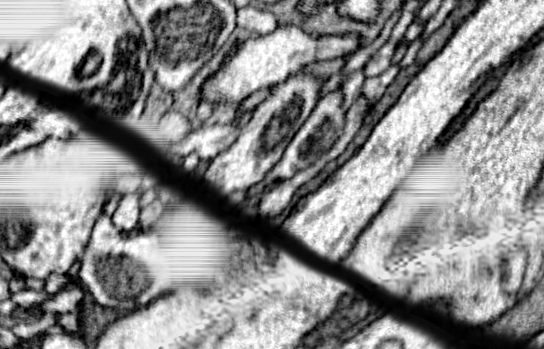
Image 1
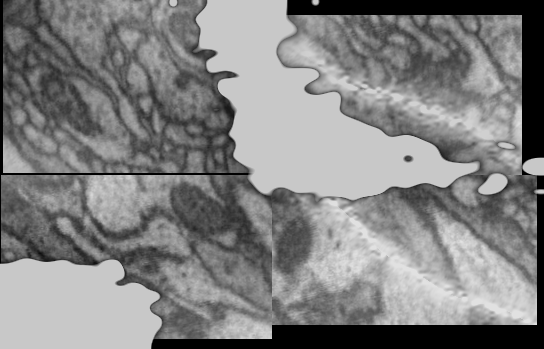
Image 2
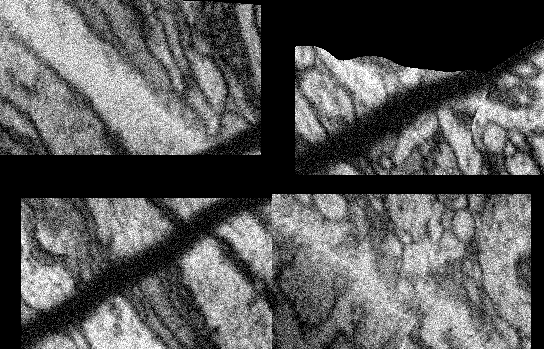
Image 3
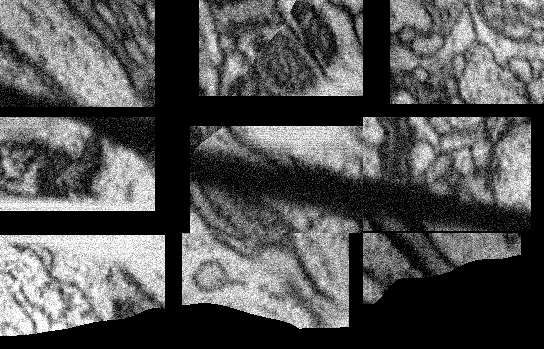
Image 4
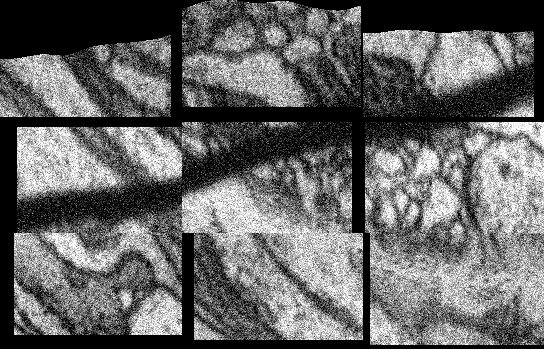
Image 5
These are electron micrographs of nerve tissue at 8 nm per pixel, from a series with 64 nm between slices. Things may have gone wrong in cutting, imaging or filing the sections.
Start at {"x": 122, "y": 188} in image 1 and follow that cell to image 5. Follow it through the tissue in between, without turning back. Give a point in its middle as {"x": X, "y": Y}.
{"x": 442, "y": 205}

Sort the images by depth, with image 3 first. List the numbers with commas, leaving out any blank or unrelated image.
3, 4, 1, 5, 2

